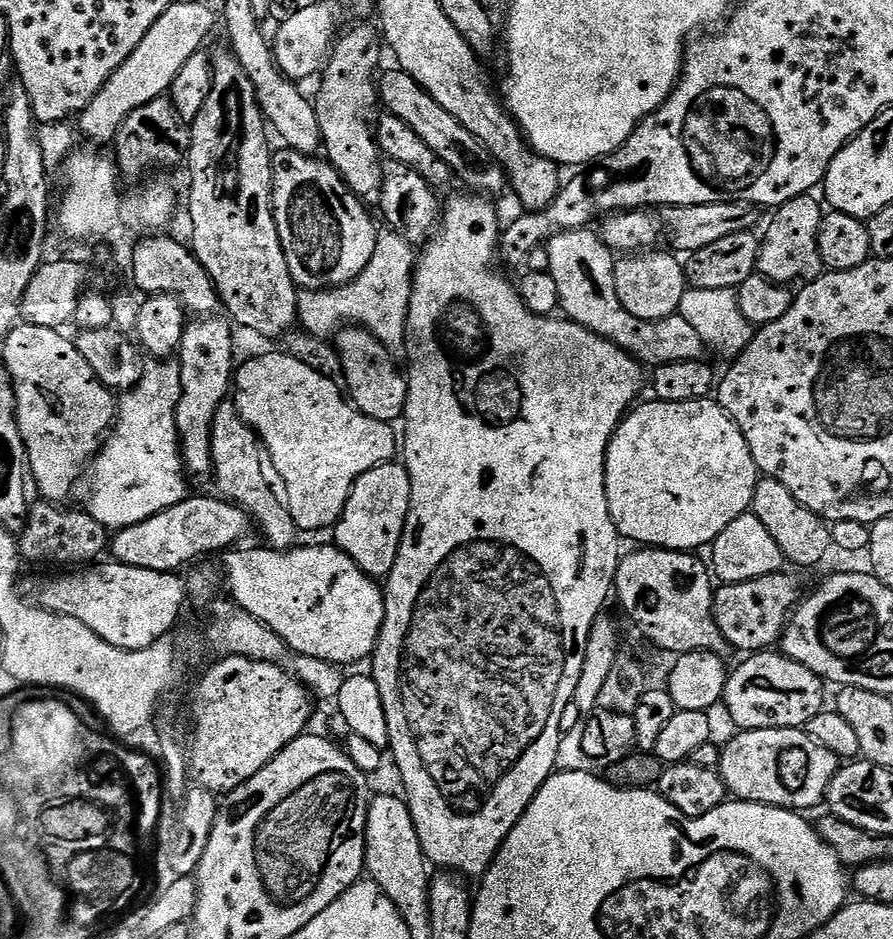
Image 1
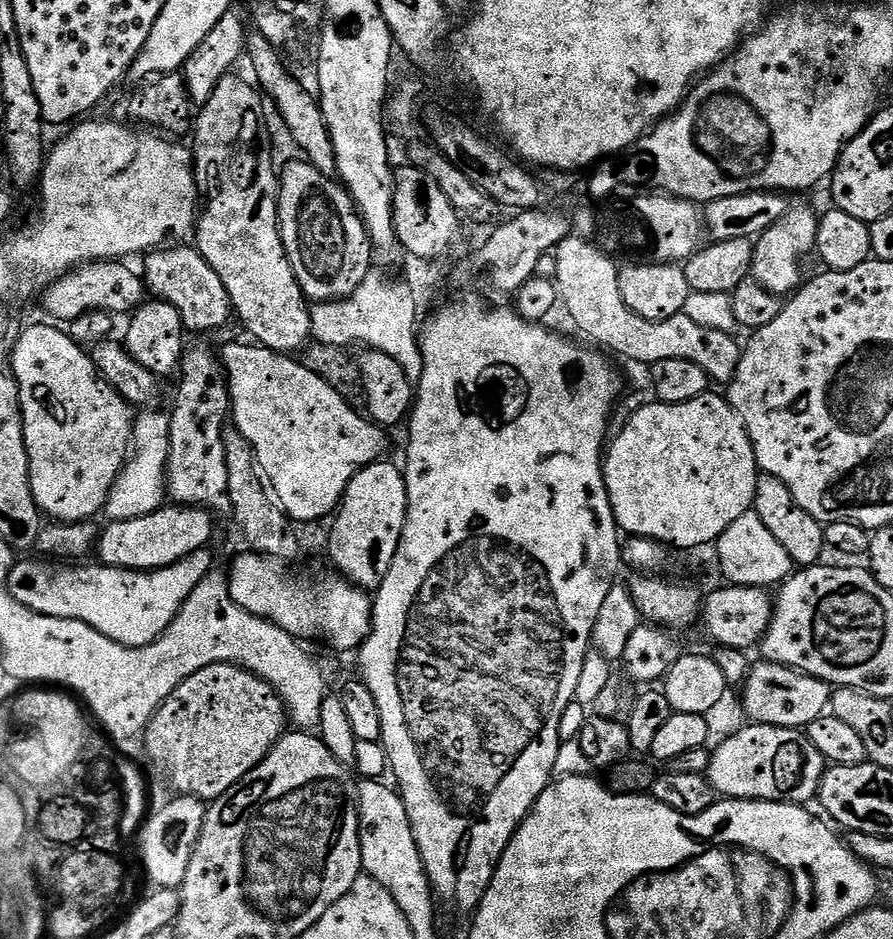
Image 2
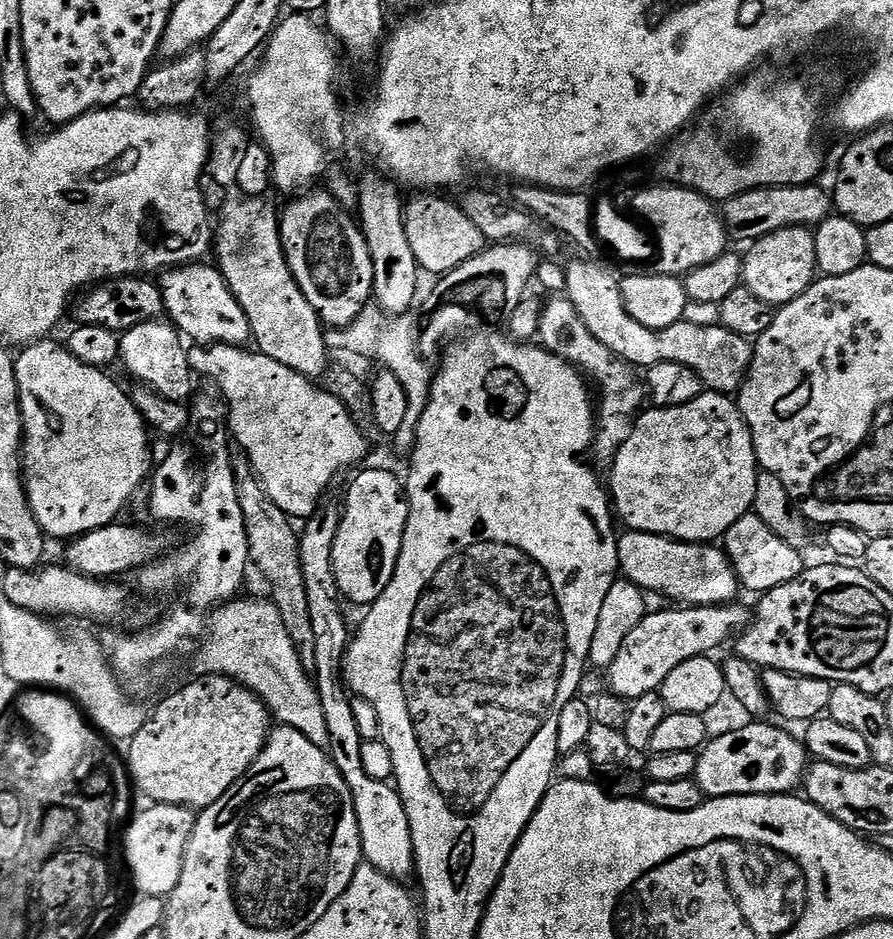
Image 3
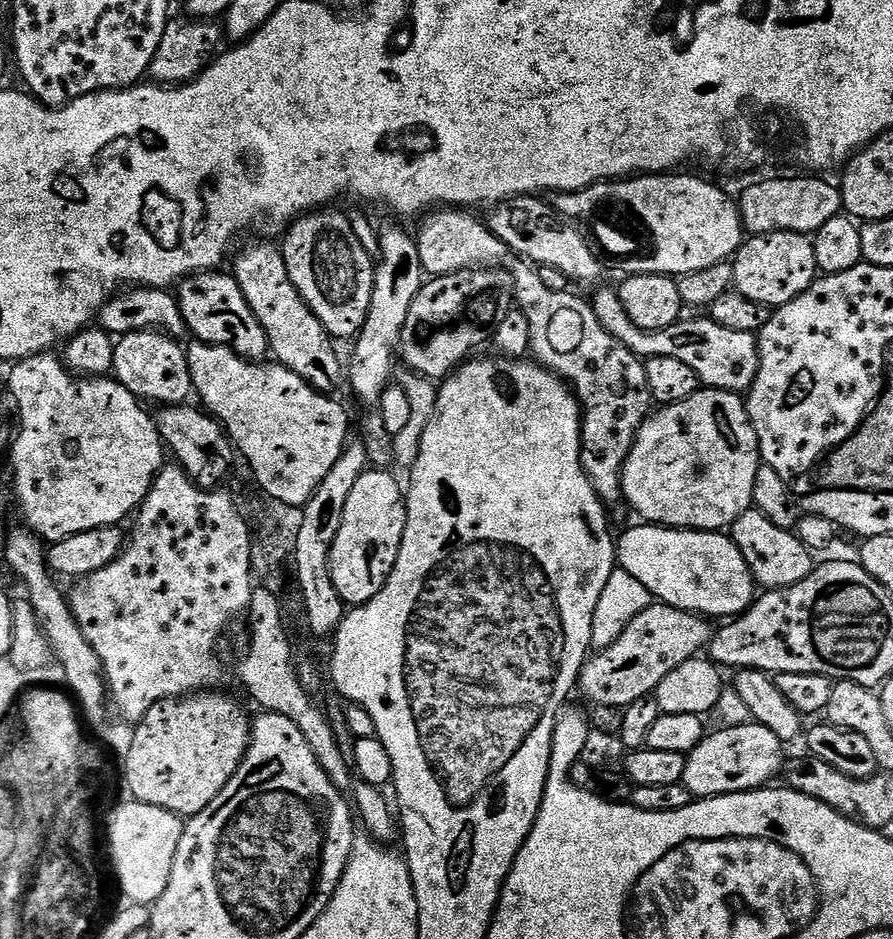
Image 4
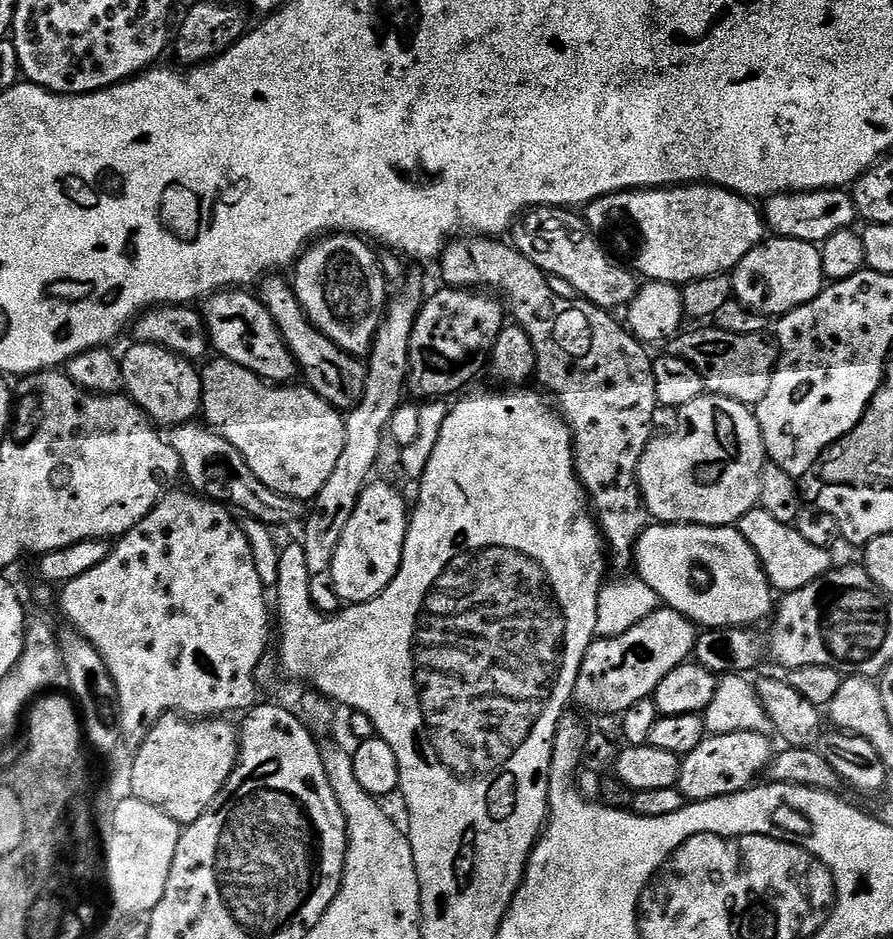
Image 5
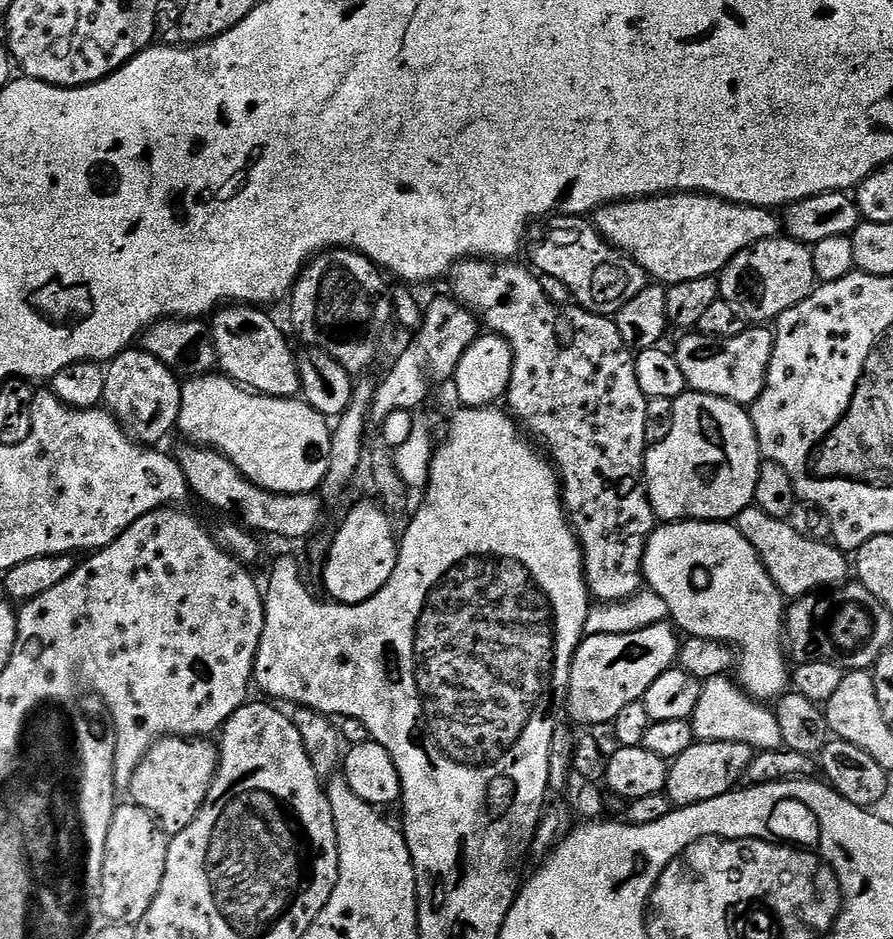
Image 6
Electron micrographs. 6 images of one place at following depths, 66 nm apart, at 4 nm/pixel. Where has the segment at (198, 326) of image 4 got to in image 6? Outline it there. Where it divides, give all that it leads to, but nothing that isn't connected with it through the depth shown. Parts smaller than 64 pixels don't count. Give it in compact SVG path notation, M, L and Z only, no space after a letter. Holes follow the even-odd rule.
M231 305L221 307L210 320L212 340L215 342L216 361L219 371L230 380L262 396L296 398L301 395L300 366L297 357L292 357L292 348L280 328L267 316L267 311L253 305Z

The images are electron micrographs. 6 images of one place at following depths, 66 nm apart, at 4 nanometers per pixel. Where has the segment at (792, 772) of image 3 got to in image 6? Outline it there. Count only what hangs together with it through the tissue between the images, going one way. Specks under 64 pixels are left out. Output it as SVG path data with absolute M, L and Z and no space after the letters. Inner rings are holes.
M706 741L697 743L686 754L671 761L668 774L667 795L673 805L710 802L712 796L724 796L737 787L744 771L750 766L754 752L740 742Z

